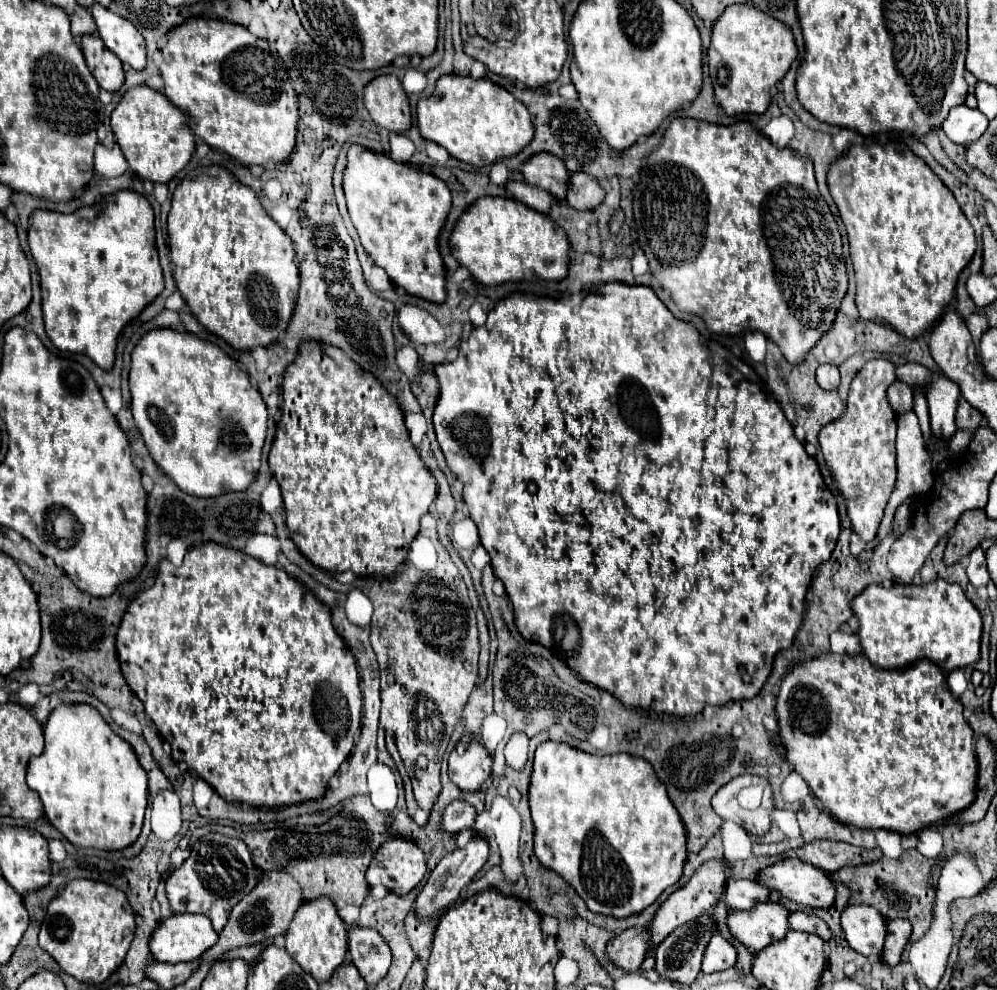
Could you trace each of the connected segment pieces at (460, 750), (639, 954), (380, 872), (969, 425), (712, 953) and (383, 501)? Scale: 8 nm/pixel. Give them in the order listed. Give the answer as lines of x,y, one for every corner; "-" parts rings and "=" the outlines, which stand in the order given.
465,731
449,755
449,777
463,791
477,791
483,787
485,779
491,775
491,765
493,765
493,759
489,751
479,743
479,737
=
631,927
623,931
609,943
607,953
615,965
627,971
637,971
649,953
649,929
=
389,839
375,853
375,857
367,869
367,883
383,885
387,891
403,895
403,893
409,893
411,889
415,889
423,881
425,873
427,873
427,859
419,845
415,845
413,841
407,841
407,839
=
963,397
959,399
959,407
957,407
957,415
955,415
955,421
957,421
957,429
977,429
979,423
981,423
981,413
977,409
973,409
=
713,935
703,957
703,973
725,971
737,963
737,949
721,935
=
309,341
301,343
297,359
287,367
285,377
283,377
283,417
277,423
277,435
269,453
269,467
273,469
273,475
281,487
283,493
283,503
285,503
285,515
287,515
287,529
293,539
293,543
299,547
299,551
317,567
329,571
329,573
343,573
343,571
353,571
355,575
361,577
371,577
371,575
381,575
381,577
391,577
397,573
397,569
403,565
409,553
409,545
419,533
419,523
421,517
429,511
431,503
437,497
437,481
421,461
417,449
413,447
409,439
409,431
405,427
403,413
399,409
397,399
387,393
387,389
373,377
373,373
363,371
353,359
349,359
341,349
333,345
323,345
319,341

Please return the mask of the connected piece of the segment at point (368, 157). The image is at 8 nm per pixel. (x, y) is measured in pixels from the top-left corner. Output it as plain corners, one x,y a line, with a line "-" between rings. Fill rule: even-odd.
351,145
347,153
347,169
343,177
343,191
349,207
351,221
359,233
363,249
373,257
377,267
383,267
389,279
403,287
409,295
427,299
431,303
445,303
445,265
439,253
439,235
447,221
451,209
449,187
423,171
413,169
411,165
395,163
389,155
373,153
361,145

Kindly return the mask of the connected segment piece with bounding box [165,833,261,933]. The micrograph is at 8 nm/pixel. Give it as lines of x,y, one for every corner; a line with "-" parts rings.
207,833
207,835
203,835
201,839
197,839
191,845
189,859
179,869
175,869
171,873
165,887
167,887
169,903
171,903
175,913
201,913
201,915
207,915
211,919
211,923
213,923
213,929
217,933
221,933
221,929
227,925
231,909
257,885
259,875
261,875
261,871
253,865
251,853
249,853
249,849
247,849
247,845
243,841
219,835
219,833

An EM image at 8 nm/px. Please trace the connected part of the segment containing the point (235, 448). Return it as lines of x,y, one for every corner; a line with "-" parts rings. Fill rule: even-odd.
153,329
133,349
129,389
133,395
131,411
149,455
179,489
207,499
227,491
245,491
255,481
267,435
267,407
249,375
217,345
191,333

